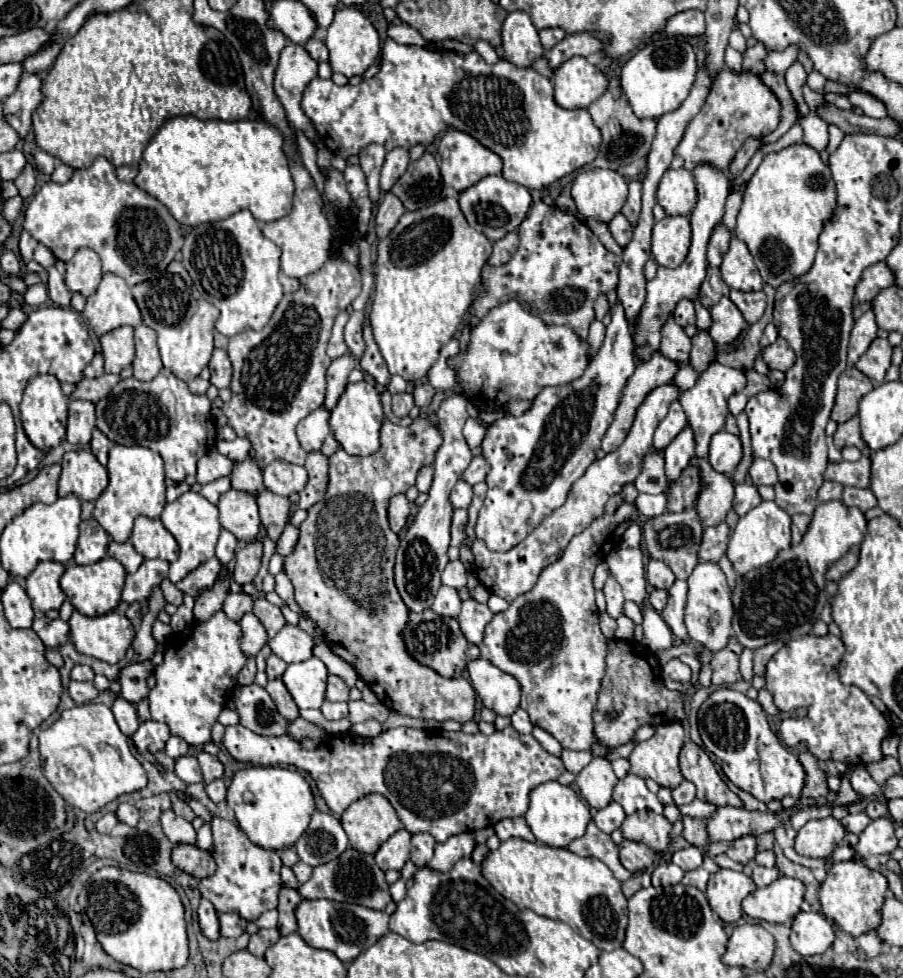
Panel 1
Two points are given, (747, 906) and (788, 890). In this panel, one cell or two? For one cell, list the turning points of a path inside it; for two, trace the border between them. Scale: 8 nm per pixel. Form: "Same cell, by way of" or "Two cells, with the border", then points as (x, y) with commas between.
Same cell, by way of (750, 906)

